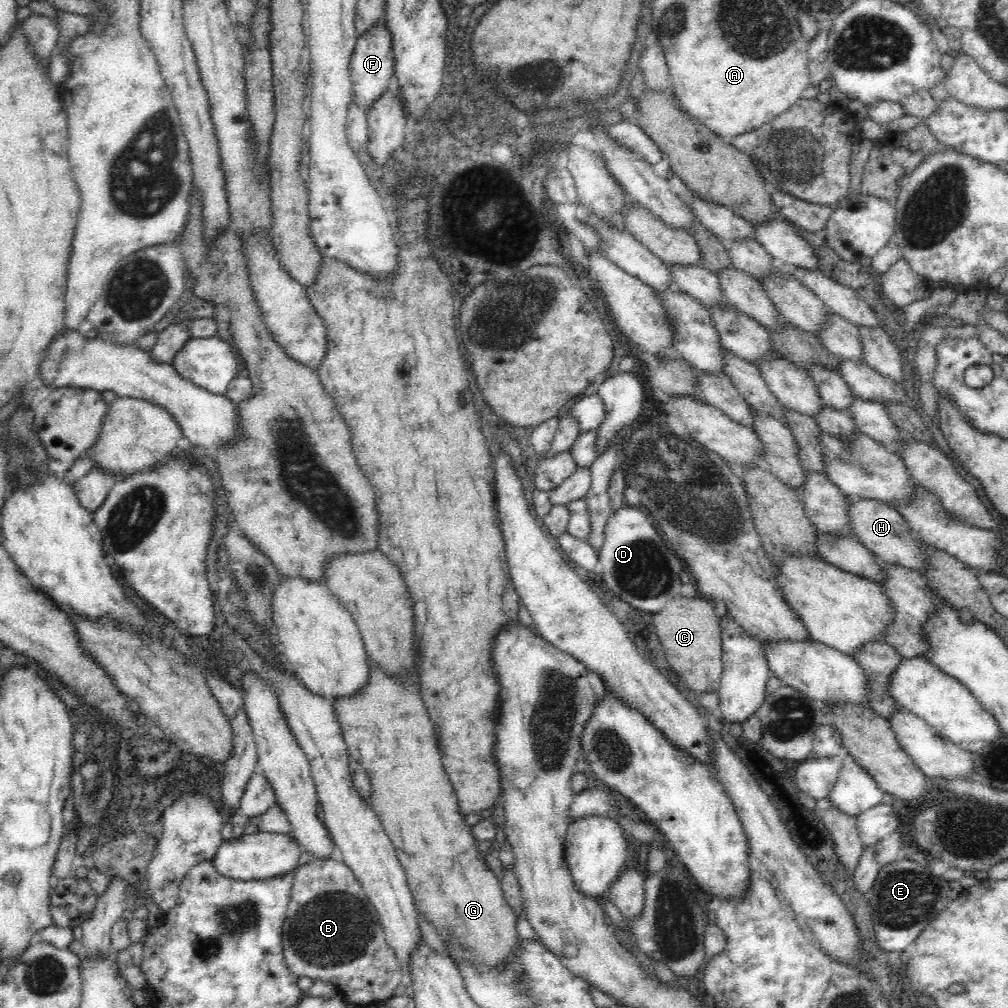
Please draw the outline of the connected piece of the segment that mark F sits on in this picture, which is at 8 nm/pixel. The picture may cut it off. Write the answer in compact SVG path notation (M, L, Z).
M385 15L380 17L376 26L360 36L356 42L352 59L350 60L350 77L353 83L353 96L356 97L354 104L361 110L370 110L374 102L385 93L390 79L393 76L394 56L392 47L392 36L386 27Z

